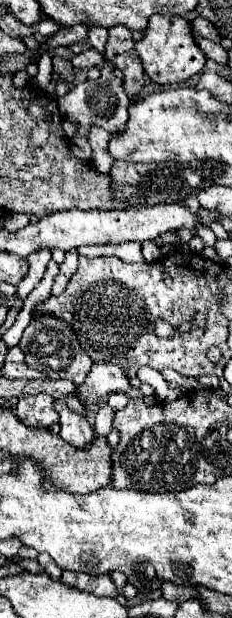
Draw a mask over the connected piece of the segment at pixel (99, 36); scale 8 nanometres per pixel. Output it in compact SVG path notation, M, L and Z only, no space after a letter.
M87 25L87 29L89 29L89 43L93 45L93 49L103 53L105 43L107 43L107 29L99 25Z

